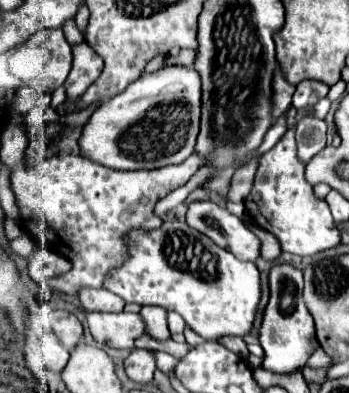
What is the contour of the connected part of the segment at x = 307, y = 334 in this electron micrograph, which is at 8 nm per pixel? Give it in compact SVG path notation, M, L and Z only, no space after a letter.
M272 264L268 282L270 282L270 298L258 328L258 340L264 350L262 368L274 374L292 374L302 370L308 358L318 348L312 342L314 338L312 316L308 314L308 308L304 306L302 300L302 270L292 264Z

